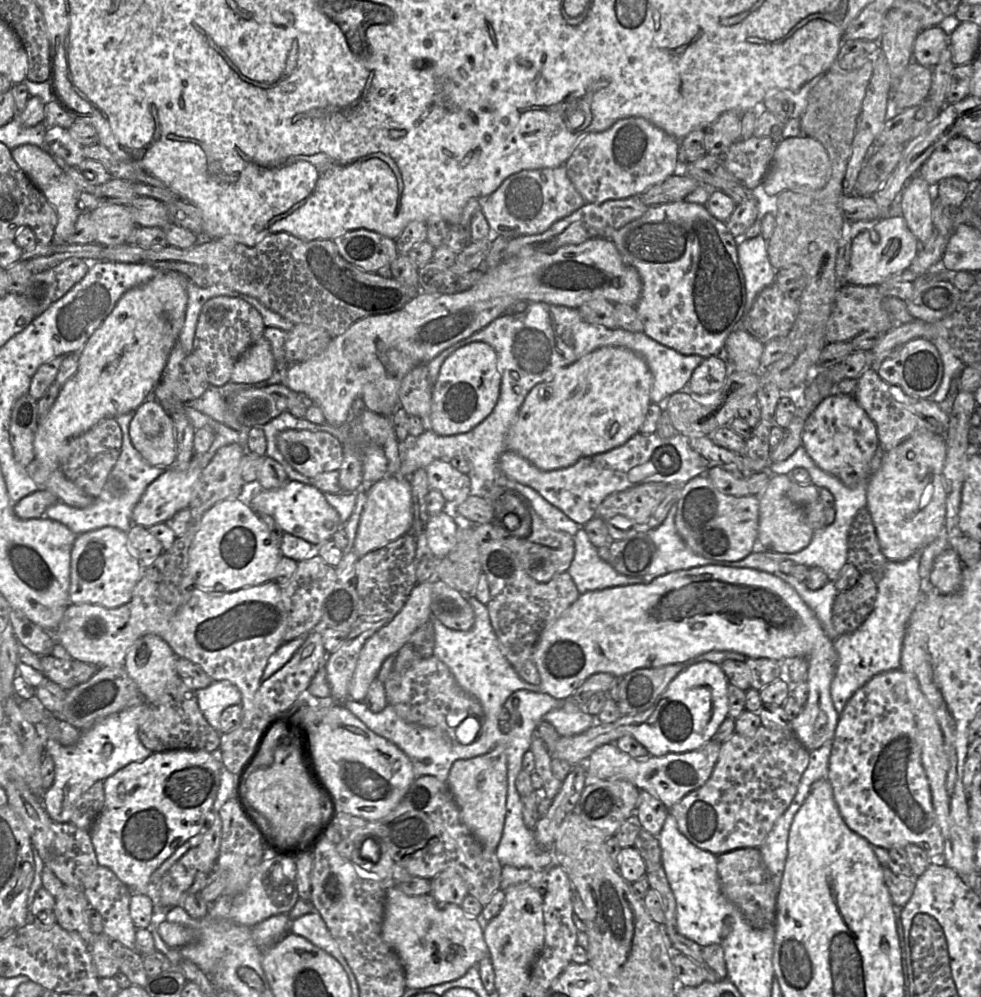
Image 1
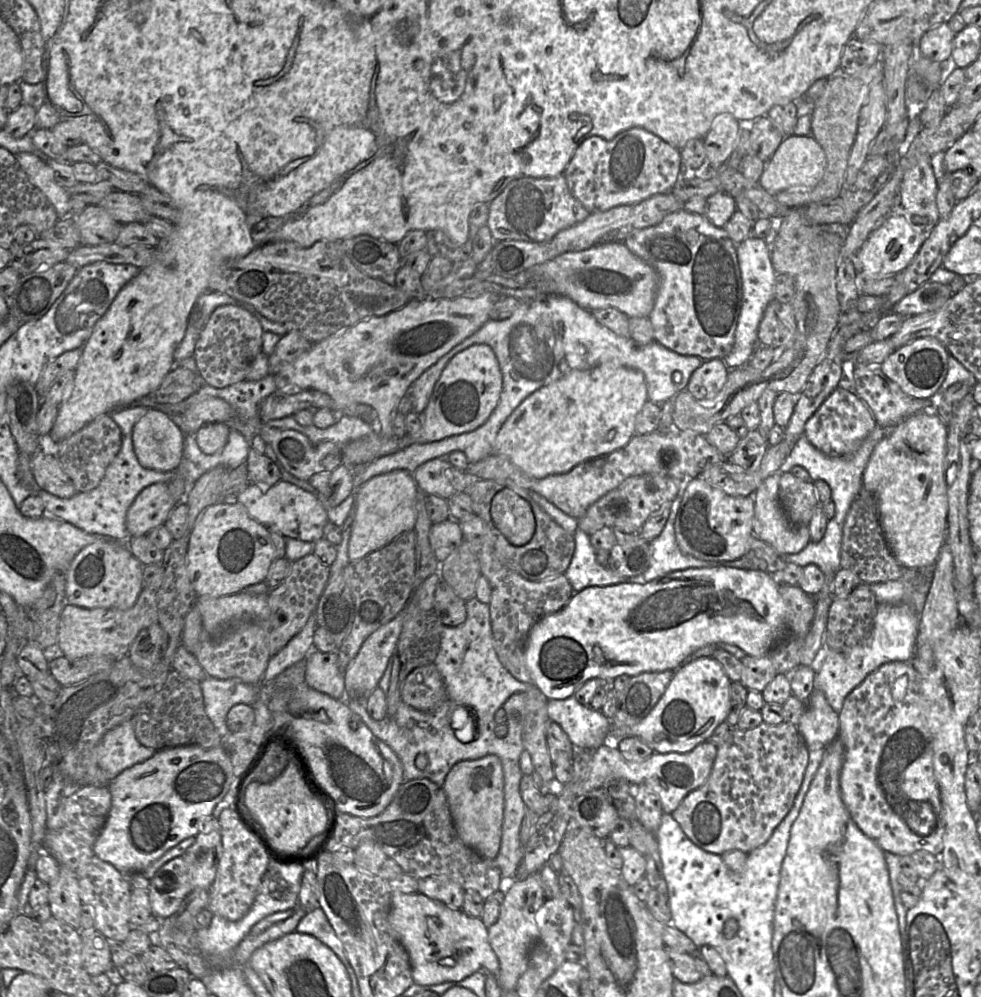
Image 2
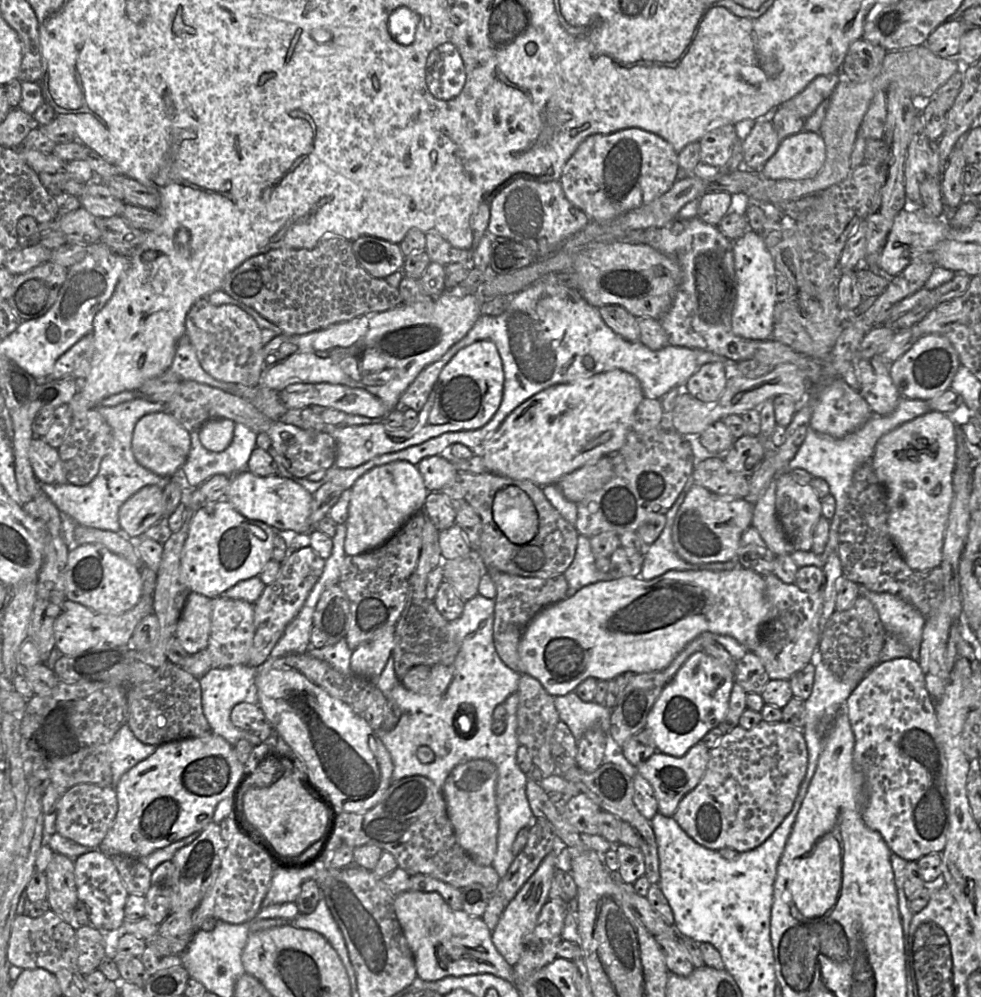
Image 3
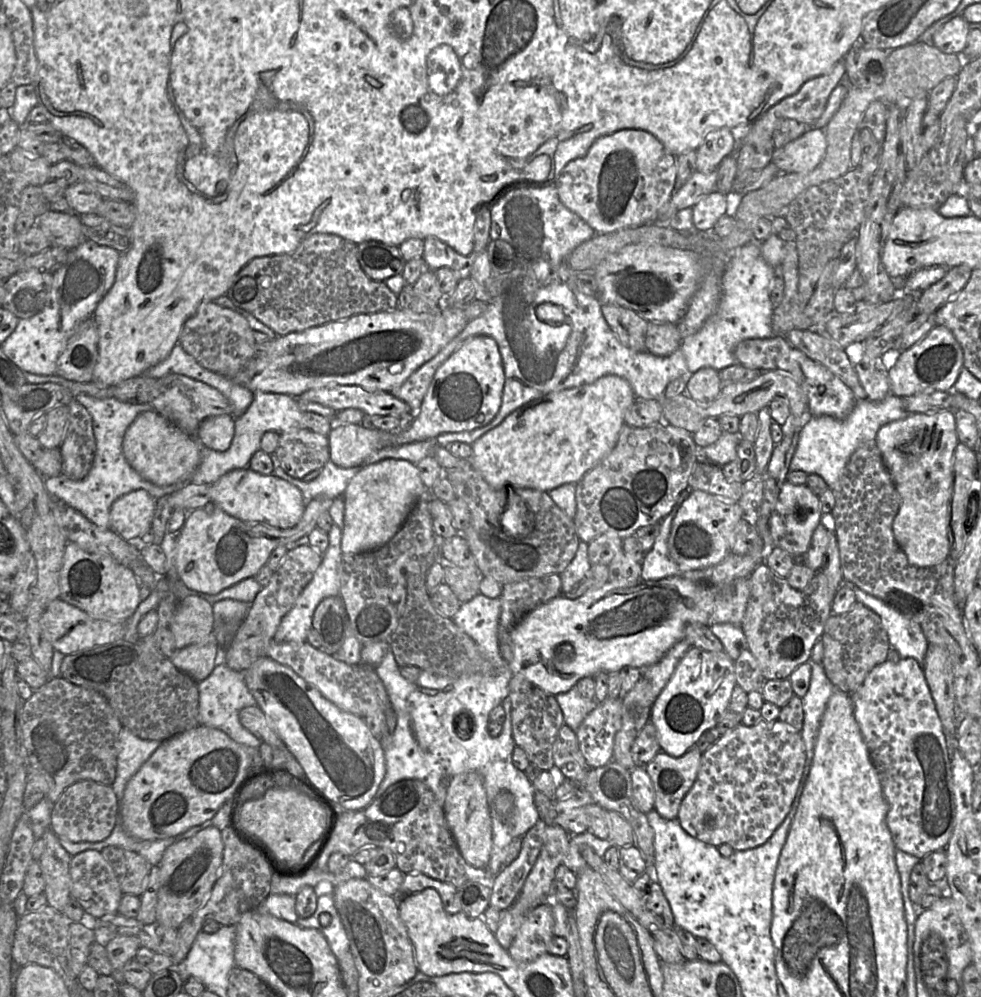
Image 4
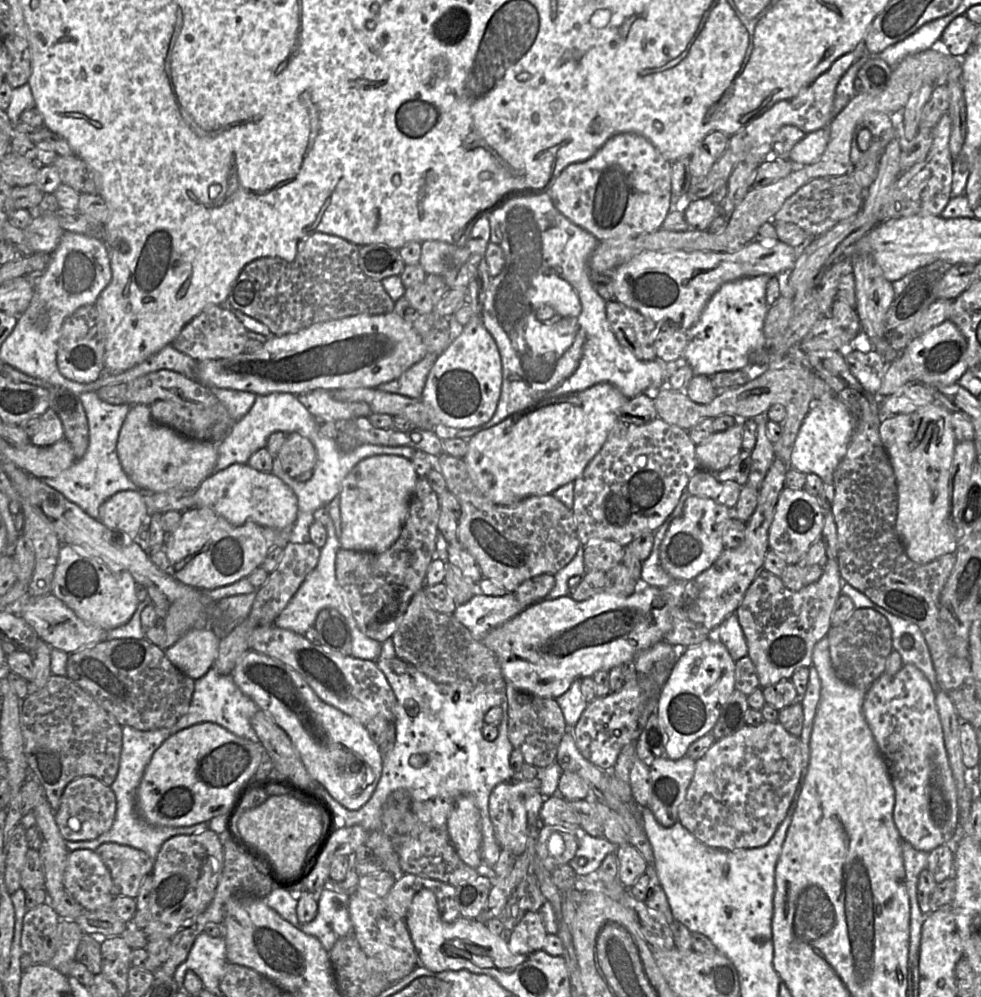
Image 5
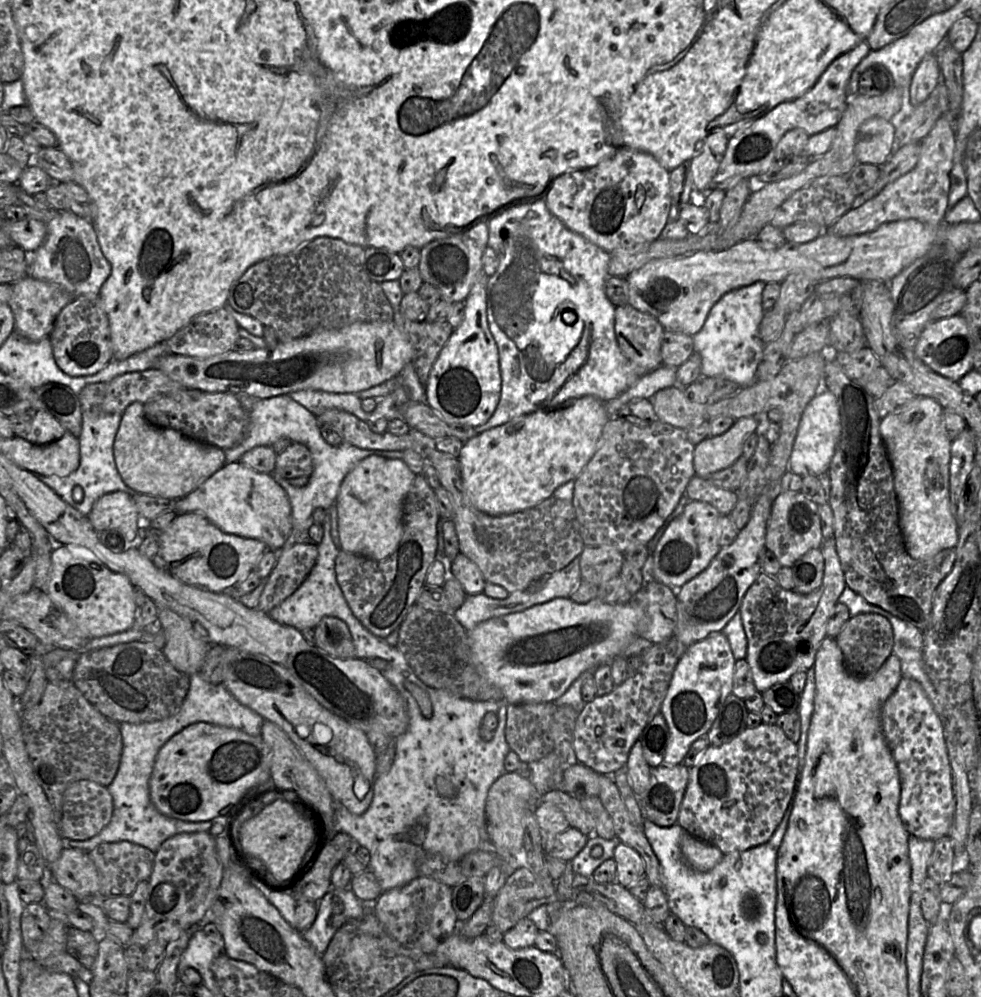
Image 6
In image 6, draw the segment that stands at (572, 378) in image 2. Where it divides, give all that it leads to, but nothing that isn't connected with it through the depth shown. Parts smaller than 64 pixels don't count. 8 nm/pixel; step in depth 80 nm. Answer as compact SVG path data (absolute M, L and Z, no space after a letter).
M586 395L580 398L567 400L552 408L543 408L529 414L519 416L501 426L497 426L490 430L484 431L469 439L463 444L458 460L461 467L463 485L470 501L479 511L491 516L499 516L529 509L537 505L541 501L553 496L554 491L559 486L570 480L575 480L582 472L586 464L595 453L603 428L609 419L610 418L606 412L605 402L595 396Z

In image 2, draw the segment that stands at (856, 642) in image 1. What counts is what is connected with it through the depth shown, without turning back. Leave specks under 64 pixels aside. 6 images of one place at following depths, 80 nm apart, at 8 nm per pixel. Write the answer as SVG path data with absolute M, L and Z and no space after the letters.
M878 604L869 638L848 654L828 651L814 679L814 689L821 690L833 710L840 714L846 696L881 665L892 661L910 662L915 653L920 614L909 604Z

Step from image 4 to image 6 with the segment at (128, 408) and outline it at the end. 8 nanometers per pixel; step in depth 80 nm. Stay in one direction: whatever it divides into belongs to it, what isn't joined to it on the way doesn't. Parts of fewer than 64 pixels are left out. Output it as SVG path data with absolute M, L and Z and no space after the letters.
M84 408L82 431L79 436L80 461L78 468L64 477L35 474L45 485L55 491L67 504L87 516L94 503L103 495L114 491L138 494L122 480L114 460L113 445L123 413L107 414L98 408Z

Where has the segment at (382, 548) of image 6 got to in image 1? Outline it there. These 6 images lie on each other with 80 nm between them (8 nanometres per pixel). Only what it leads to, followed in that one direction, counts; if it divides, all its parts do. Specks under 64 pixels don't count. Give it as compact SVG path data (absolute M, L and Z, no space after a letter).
M387 475L376 482L366 493L366 501L360 516L352 551L362 557L381 548L400 536L411 532L412 502L408 480L400 475Z

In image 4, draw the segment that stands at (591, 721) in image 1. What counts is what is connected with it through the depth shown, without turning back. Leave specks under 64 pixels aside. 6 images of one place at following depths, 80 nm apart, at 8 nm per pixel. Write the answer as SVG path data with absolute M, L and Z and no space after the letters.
M575 685L565 693L554 695L563 713L564 724L577 731L585 717L596 708L598 702L585 699Z

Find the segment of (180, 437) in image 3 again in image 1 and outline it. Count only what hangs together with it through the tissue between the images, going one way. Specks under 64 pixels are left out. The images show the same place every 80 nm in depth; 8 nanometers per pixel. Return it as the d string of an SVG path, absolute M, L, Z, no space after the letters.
M148 398L133 412L129 437L135 450L150 465L172 466L176 457L175 430L160 404Z

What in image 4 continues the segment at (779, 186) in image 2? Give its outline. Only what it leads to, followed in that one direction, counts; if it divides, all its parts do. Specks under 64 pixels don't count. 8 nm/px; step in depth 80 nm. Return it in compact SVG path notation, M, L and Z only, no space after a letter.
M809 127L800 137L775 149L771 162L780 173L806 173L821 163L826 148L824 129Z

